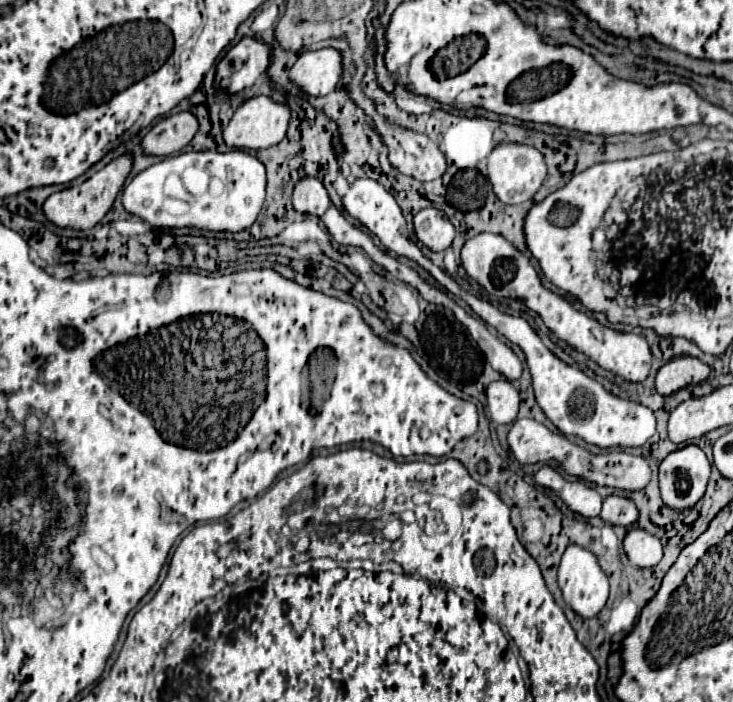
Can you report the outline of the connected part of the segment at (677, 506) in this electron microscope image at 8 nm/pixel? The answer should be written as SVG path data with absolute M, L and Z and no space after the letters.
M687 445L669 453L659 465L661 499L675 511L695 507L705 495L711 465L697 445Z

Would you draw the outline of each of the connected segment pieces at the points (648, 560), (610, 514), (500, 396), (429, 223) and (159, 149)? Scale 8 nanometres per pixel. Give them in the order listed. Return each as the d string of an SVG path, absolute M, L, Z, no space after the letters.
M629 529L623 545L629 561L639 569L651 569L663 557L663 545L657 545L657 537L643 529Z
M609 495L603 501L603 511L601 519L611 525L621 525L621 527L631 527L637 521L637 507L633 505L631 499L619 497L619 495Z
M495 381L487 387L487 409L497 425L513 423L519 409L519 393L509 381Z
M435 207L421 209L415 215L413 225L415 225L417 239L425 247L429 247L431 251L445 251L453 243L455 227L445 217L445 213L439 211L439 209L435 209Z
M189 111L165 117L141 139L143 153L155 155L155 157L177 153L193 139L197 129L199 129L199 123Z

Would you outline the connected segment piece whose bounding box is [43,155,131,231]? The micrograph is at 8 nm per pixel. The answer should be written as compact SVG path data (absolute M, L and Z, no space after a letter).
M121 155L121 157L113 159L109 165L105 165L101 171L97 171L85 183L71 185L71 187L47 197L43 203L45 217L57 227L69 227L69 229L77 229L77 231L87 231L87 229L95 227L105 217L105 213L111 209L129 171L131 171L131 157L129 155Z

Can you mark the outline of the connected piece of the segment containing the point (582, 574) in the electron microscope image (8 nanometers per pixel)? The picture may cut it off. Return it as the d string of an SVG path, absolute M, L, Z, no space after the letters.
M569 545L561 565L559 565L559 589L563 593L565 603L583 619L591 619L595 617L607 603L609 599L609 581L607 575L603 573L603 569L599 567L597 559L593 553L589 553L587 549L579 547L579 545Z

